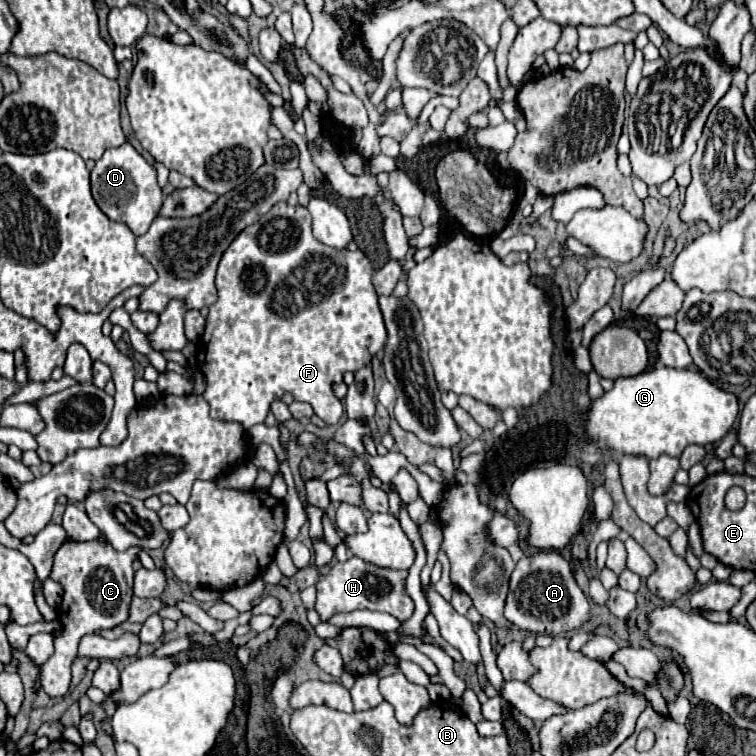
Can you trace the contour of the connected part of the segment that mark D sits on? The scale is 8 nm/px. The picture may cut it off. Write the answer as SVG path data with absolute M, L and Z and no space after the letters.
M129 144L109 148L91 170L91 192L101 208L101 212L115 222L123 222L131 228L135 236L141 236L149 230L153 218L159 214L163 204L163 194L157 184L155 168Z

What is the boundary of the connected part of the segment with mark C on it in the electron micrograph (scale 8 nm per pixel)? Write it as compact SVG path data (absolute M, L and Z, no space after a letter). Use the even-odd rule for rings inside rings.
M67 540L55 554L51 578L63 586L63 602L59 610L59 622L63 626L63 636L55 640L55 652L39 668L41 688L53 698L63 696L69 690L71 664L77 656L77 644L81 636L93 634L103 628L115 628L129 618L129 604L133 596L131 564L137 558L139 548L129 548L125 552L105 546L101 540L73 542Z

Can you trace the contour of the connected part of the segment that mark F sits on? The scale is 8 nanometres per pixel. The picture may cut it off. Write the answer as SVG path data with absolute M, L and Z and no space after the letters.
M279 202L275 204L265 216L261 216L255 224L247 226L237 238L235 242L225 250L221 262L219 262L219 270L217 270L217 278L215 278L215 286L219 292L219 298L215 304L209 306L209 316L207 316L207 328L203 334L203 342L199 344L197 350L197 362L201 372L205 374L207 380L207 390L205 390L205 400L211 406L211 416L219 418L219 420L227 420L227 422L241 422L245 428L251 428L253 424L259 424L265 420L271 402L281 400L281 396L285 392L291 392L295 400L307 402L313 406L315 414L325 420L327 424L339 424L339 418L343 414L343 404L335 398L333 394L333 384L343 380L343 372L357 372L363 364L367 364L383 346L387 340L387 330L383 324L383 316L377 304L377 292L371 284L373 278L373 268L371 262L367 260L367 256L361 250L355 252L347 252L347 250L335 250L329 248L325 244L321 244L313 232L311 232L311 216L309 210L303 206L289 206L287 202Z

